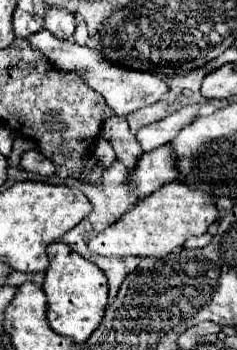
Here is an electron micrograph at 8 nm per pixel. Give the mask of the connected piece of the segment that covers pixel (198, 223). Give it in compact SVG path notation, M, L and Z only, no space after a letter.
M169 182L147 198L137 200L137 206L109 228L101 230L89 240L89 250L99 256L127 258L127 256L167 256L179 250L189 236L201 236L207 232L209 224L219 216L211 198L201 190L189 190L181 182Z

